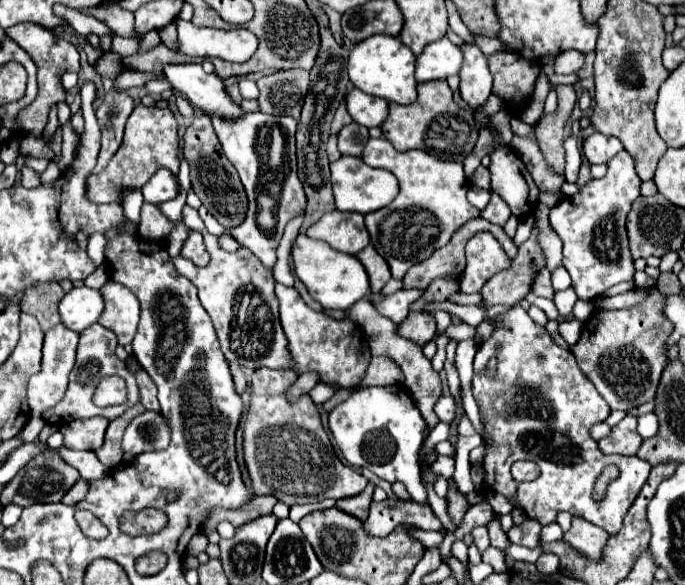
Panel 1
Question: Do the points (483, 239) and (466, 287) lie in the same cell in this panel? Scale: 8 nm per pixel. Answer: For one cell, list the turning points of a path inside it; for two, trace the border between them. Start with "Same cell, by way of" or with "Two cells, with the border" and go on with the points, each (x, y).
Same cell, by way of (488, 261), (467, 281)

